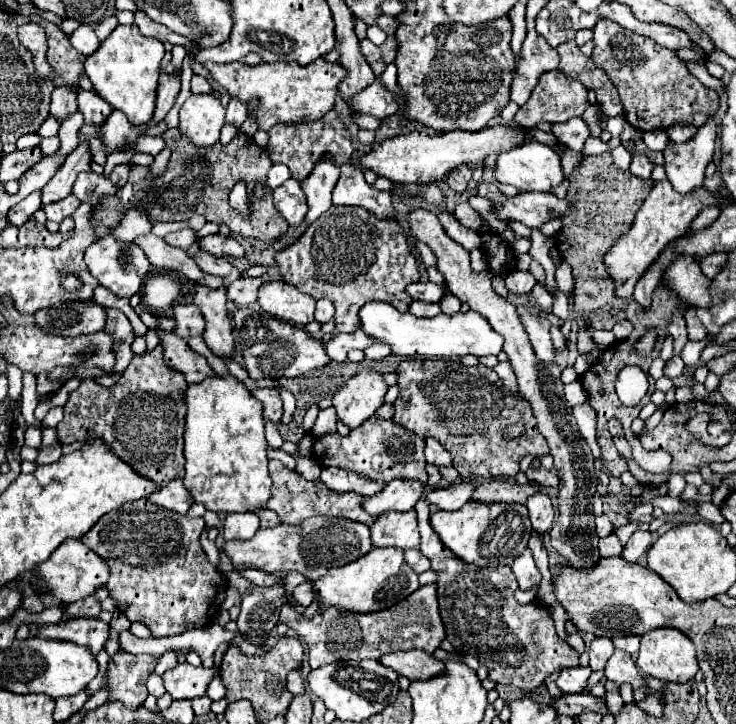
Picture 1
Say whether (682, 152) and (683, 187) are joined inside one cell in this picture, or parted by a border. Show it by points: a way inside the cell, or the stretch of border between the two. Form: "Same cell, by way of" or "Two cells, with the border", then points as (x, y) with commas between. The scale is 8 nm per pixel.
Same cell, by way of (683, 173)

